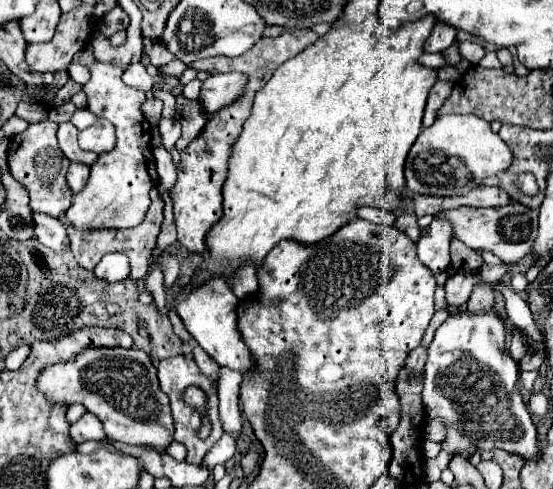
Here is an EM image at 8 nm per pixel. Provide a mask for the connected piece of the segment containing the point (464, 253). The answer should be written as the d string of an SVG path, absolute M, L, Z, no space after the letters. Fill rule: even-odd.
M452 239L450 243L450 257L452 257L452 263L470 263L470 269L476 271L482 267L482 255L470 247L466 247L464 243L460 243L458 239Z

